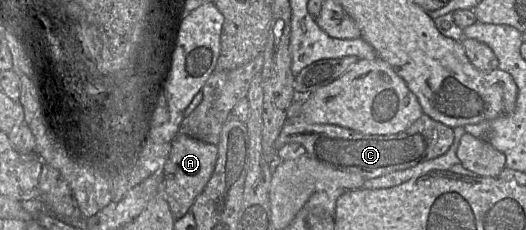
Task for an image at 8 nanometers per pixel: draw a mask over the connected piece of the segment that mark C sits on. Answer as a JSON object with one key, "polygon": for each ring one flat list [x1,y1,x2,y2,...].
{"polygon":[[295,92,284,125,275,141,277,151,286,143,298,143,306,149,312,159,324,166,357,173,369,180,437,158,445,154,454,141,451,127,433,120,424,113,406,130,389,135,364,135,339,125,309,123,301,109,309,94]]}

